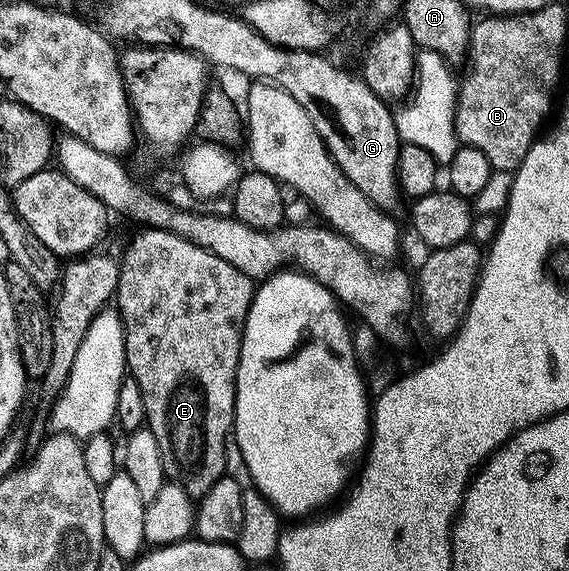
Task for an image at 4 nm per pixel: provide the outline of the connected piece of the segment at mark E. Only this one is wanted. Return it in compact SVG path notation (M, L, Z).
M142 227L129 240L125 253L120 253L119 282L115 307L121 314L121 321L125 327L125 366L128 375L135 382L139 382L141 391L140 407L145 409L144 423L155 434L155 442L159 442L159 454L163 462L163 470L170 481L180 484L191 498L200 498L219 482L221 476L226 475L225 468L225 439L230 439L233 432L233 411L237 401L237 363L241 357L241 333L249 307L253 301L255 281L253 277L243 274L243 270L235 270L231 262L223 262L215 254L203 250L203 246L195 246L195 242L187 242L187 238L179 238L179 234L168 232L162 228Z

